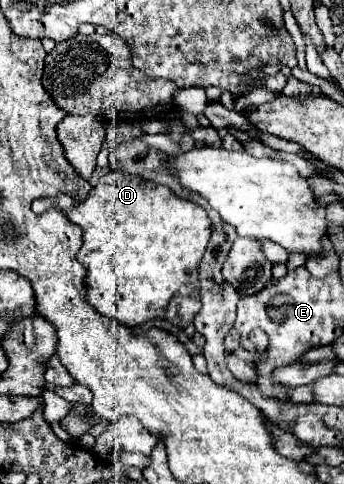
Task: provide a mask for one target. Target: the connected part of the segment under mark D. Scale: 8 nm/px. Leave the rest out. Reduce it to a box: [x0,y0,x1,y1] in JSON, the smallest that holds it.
[33,171,211,329]

